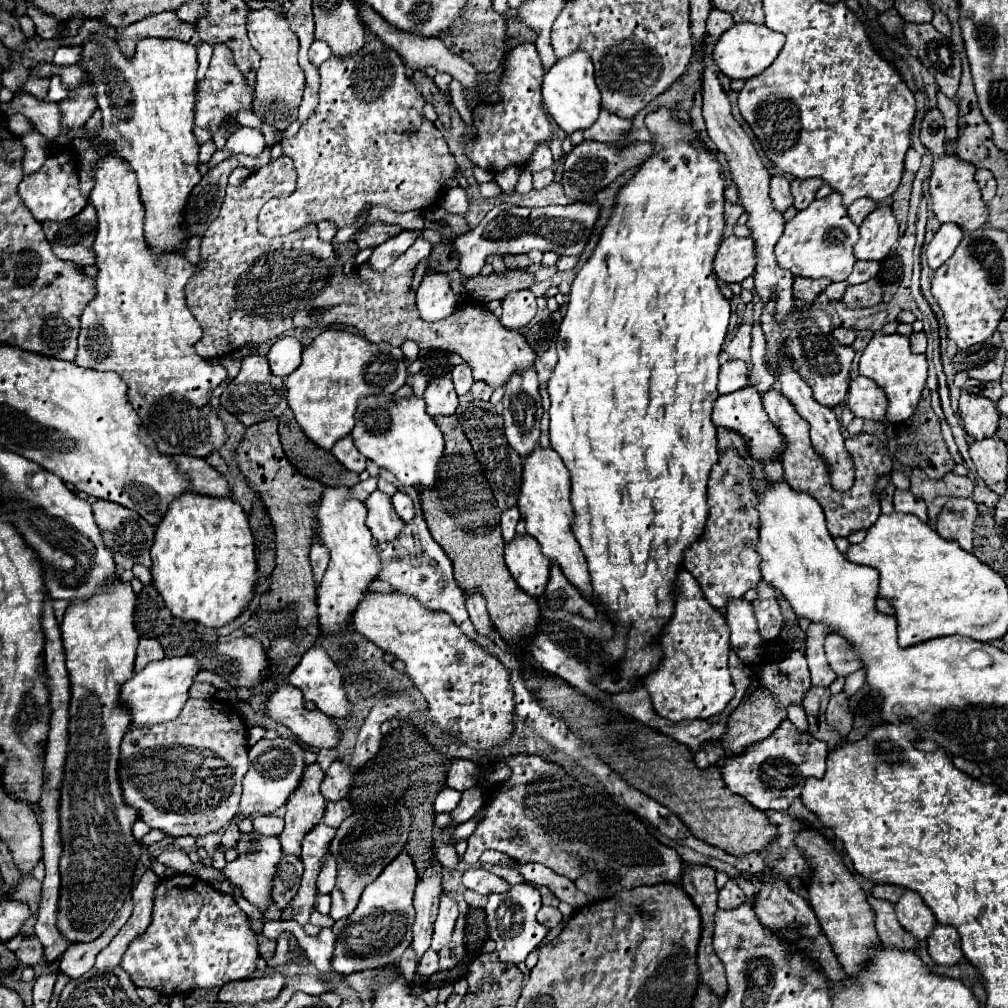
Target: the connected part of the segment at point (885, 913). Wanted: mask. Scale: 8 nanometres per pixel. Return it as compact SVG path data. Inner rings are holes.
M868 895L868 903L876 913L874 925L876 925L878 937L884 945L900 947L900 949L916 949L918 941L908 931L904 931L904 927L898 923L892 903L888 903L884 899L876 899L874 895Z

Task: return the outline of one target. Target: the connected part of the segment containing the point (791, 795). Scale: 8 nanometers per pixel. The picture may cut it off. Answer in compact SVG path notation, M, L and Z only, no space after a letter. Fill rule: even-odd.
M788 719L766 739L750 745L742 755L730 757L724 765L724 781L736 795L746 797L756 809L786 811L800 797L808 777L822 777L826 771L828 747L808 733L800 733Z

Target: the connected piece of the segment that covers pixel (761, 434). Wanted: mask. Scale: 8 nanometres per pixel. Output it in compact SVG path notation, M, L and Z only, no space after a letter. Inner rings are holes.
M744 387L736 393L728 393L728 395L720 395L714 403L714 413L712 413L712 421L714 425L722 425L728 429L734 429L738 433L742 433L750 445L750 455L758 461L766 461L766 459L776 459L780 457L780 453L784 451L784 439L782 435L776 431L776 427L770 423L764 407L762 407L762 399L758 395L758 391L754 387Z

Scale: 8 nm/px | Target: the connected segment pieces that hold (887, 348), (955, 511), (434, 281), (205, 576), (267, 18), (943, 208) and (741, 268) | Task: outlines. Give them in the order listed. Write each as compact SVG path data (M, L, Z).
M874 333L872 341L868 343L868 347L864 349L862 357L860 357L860 375L872 379L878 383L880 389L884 389L886 397L888 397L888 411L886 411L886 423L902 423L904 419L908 419L922 395L922 389L926 385L926 375L928 375L928 363L924 355L914 355L910 351L910 343L908 337L892 333L892 335L884 335L884 333Z
M948 499L936 519L936 531L944 539L954 539L964 551L972 551L972 529L976 519L976 503L972 499Z
M428 273L416 293L416 307L420 317L428 323L440 321L456 309L456 295L450 289L450 281L442 273Z
M184 493L176 497L156 527L150 573L154 587L174 617L196 621L206 627L222 627L236 619L252 599L256 583L254 539L242 505L234 499L212 499L208 495L196 493Z
M264 7L248 15L248 37L252 47L260 55L260 67L256 75L256 101L254 111L292 111L296 113L302 91L304 91L304 71L298 65L298 37L290 31L288 21L276 11Z
M944 153L940 159L934 159L930 177L930 201L932 201L932 211L940 223L958 223L964 231L974 231L986 223L988 209L980 197L974 173L976 167L972 167L972 163L964 163L958 155Z
M724 237L714 259L714 273L724 283L740 283L754 273L756 253L750 237Z

